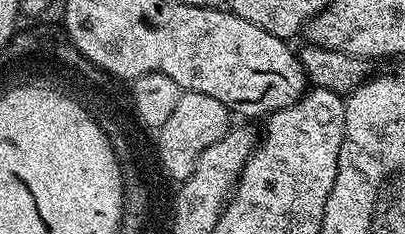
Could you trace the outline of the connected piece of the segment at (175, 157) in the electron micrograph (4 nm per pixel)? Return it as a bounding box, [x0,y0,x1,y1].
[156,91,231,184]

